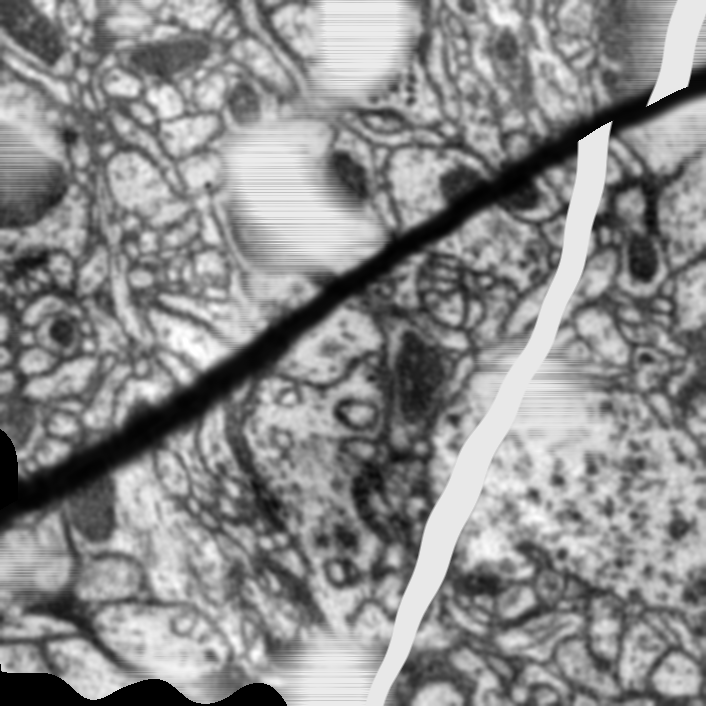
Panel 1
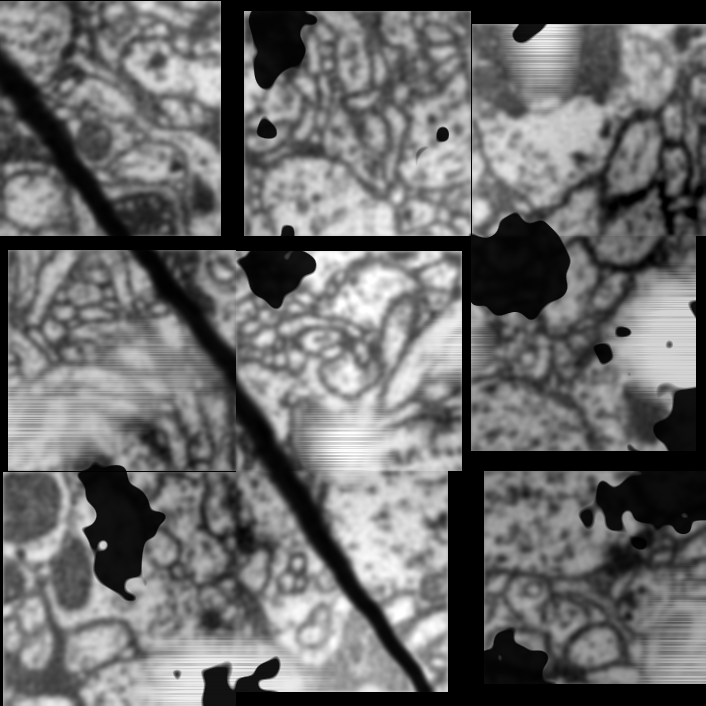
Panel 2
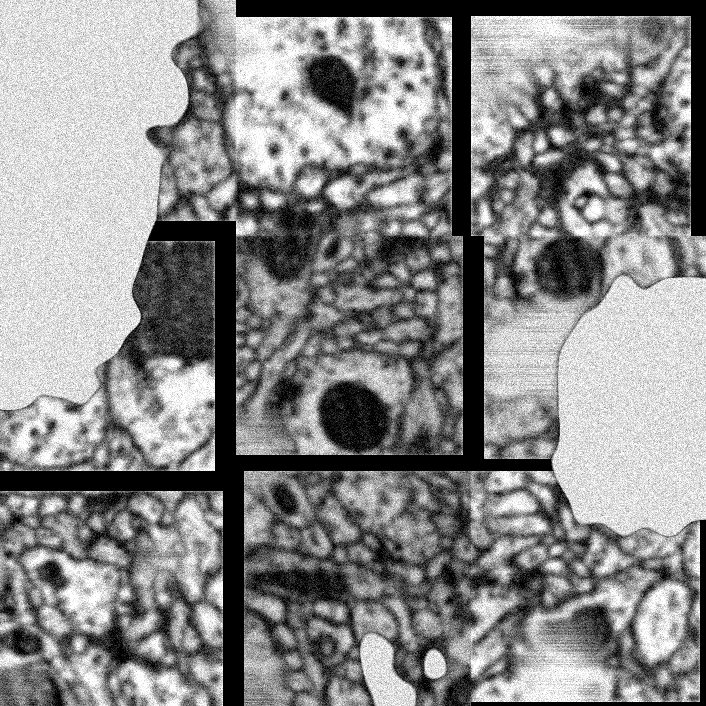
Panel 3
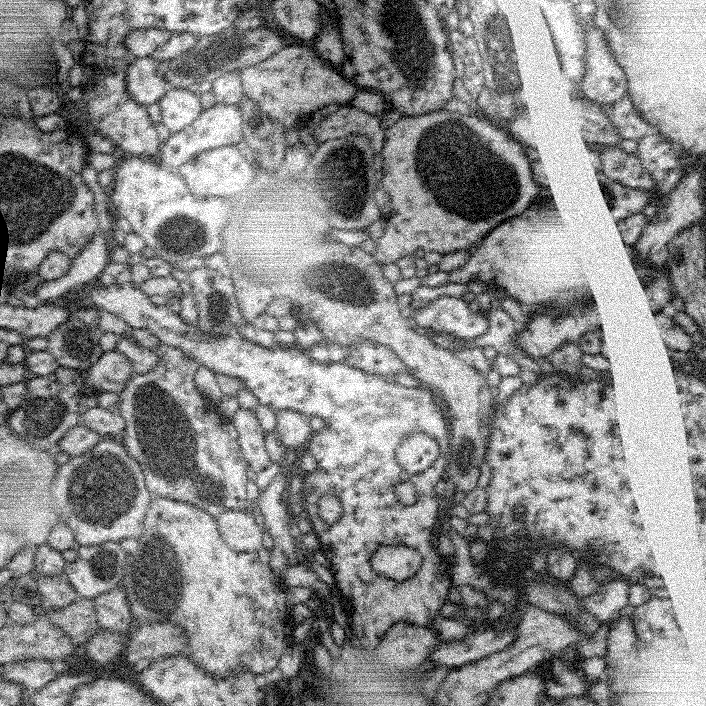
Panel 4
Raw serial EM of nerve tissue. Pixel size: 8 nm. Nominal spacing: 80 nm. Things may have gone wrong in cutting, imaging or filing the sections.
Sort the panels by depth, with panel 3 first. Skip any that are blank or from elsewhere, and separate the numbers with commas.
3, 2, 1, 4

